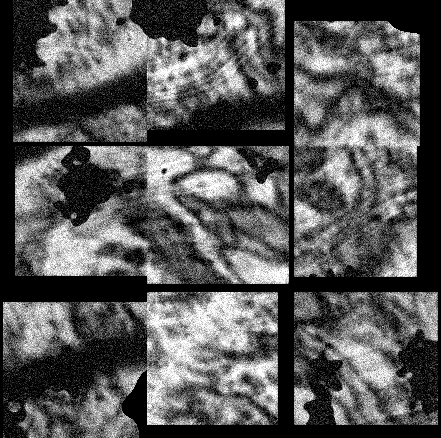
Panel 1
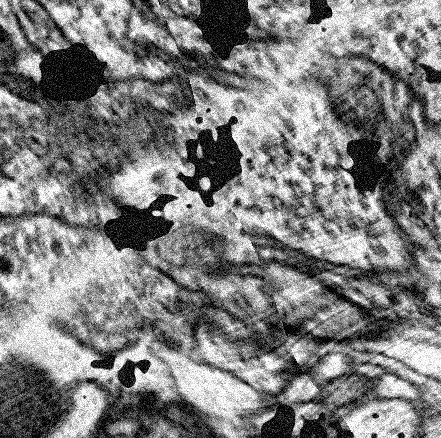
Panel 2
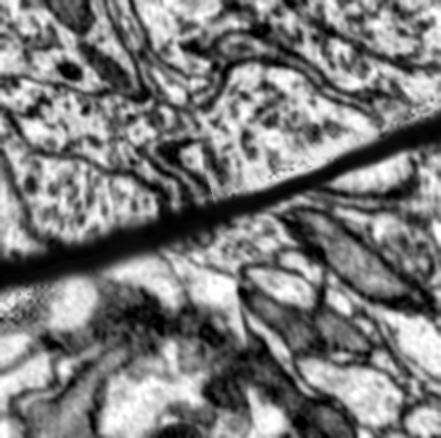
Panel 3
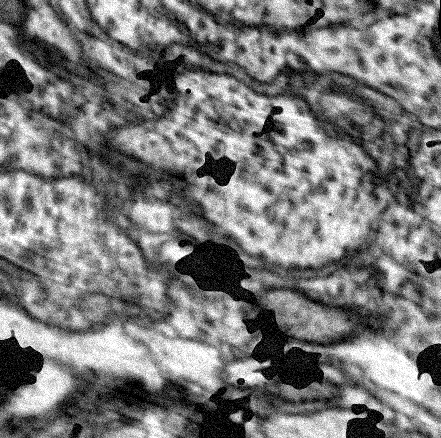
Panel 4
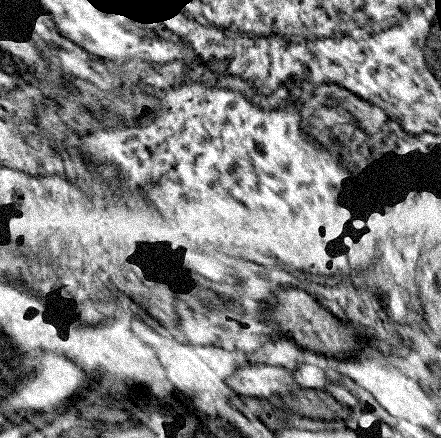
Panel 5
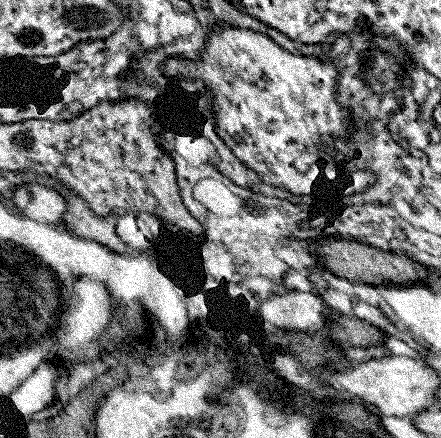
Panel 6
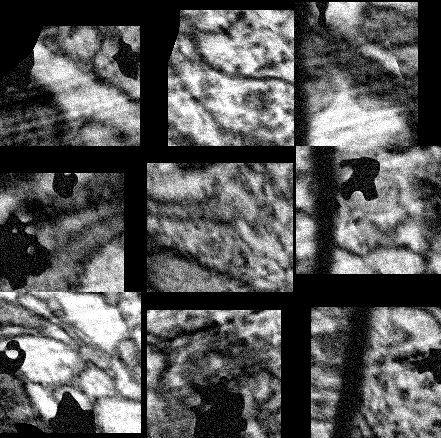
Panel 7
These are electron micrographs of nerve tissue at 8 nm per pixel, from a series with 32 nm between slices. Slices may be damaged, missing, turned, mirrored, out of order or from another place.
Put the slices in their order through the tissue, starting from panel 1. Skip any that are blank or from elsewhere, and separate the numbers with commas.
1, 2, 5, 4, 3, 7, 6

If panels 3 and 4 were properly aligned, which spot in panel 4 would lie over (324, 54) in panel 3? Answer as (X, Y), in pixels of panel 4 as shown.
(240, 51)

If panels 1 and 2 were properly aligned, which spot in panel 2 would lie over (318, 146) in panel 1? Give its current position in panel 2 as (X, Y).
(7, 47)

